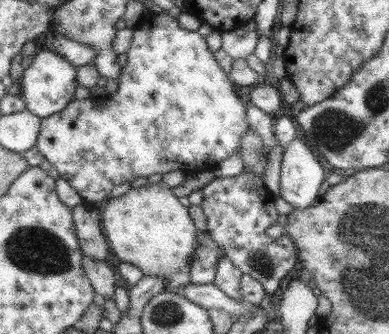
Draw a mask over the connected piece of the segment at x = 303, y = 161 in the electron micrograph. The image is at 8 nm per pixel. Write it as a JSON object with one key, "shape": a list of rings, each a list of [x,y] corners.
{"shape":[[[303,136],[285,147],[281,169],[281,197],[294,208],[306,209],[320,195],[326,169],[316,159],[315,150]]]}

